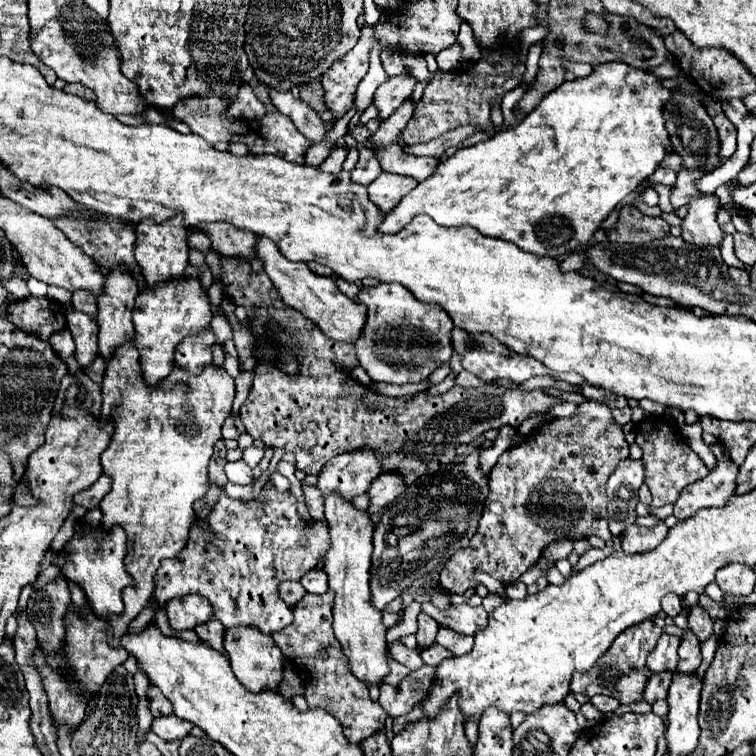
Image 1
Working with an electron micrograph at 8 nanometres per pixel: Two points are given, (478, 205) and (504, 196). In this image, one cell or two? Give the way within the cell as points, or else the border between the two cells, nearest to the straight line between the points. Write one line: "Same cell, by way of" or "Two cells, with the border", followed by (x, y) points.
Same cell, by way of (491, 200)

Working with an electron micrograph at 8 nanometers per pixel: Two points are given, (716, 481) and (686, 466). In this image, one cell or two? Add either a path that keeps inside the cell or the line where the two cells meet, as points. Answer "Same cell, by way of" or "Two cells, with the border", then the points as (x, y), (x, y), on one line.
Two cells, with the border (674, 504), (680, 493), (683, 493), (683, 490), (688, 485), (707, 477), (709, 470)

